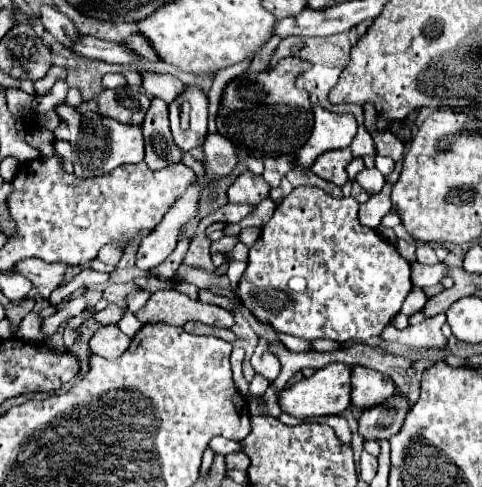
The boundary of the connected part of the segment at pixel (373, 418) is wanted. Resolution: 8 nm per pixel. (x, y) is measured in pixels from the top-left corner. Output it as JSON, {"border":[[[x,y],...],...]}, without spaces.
{"border":[[[396,391],[396,397],[384,405],[384,409],[368,409],[368,413],[360,415],[358,435],[364,441],[382,441],[390,439],[400,431],[406,417],[408,401]]]}

